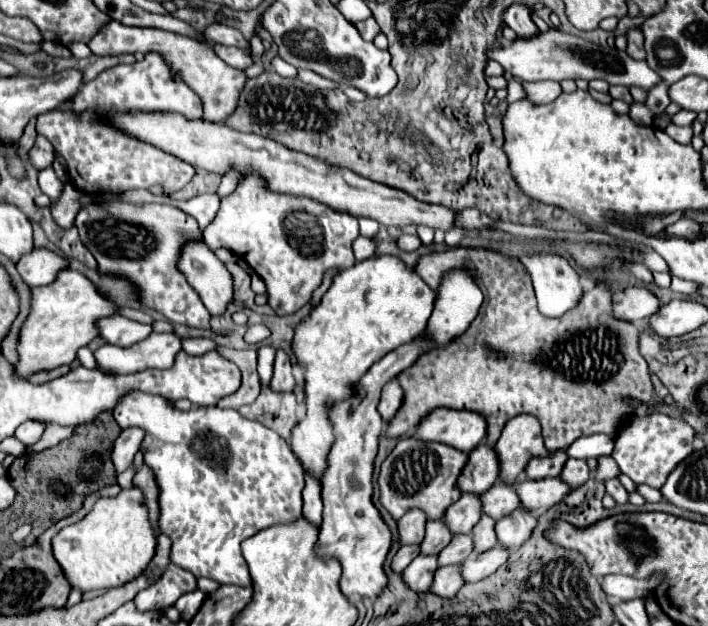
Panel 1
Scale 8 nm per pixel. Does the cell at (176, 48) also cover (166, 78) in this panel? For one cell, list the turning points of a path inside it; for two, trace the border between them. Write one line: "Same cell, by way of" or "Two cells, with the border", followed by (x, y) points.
Two cells, with the border (155, 52), (162, 54), (166, 58), (168, 65), (174, 71), (178, 71), (186, 83)

